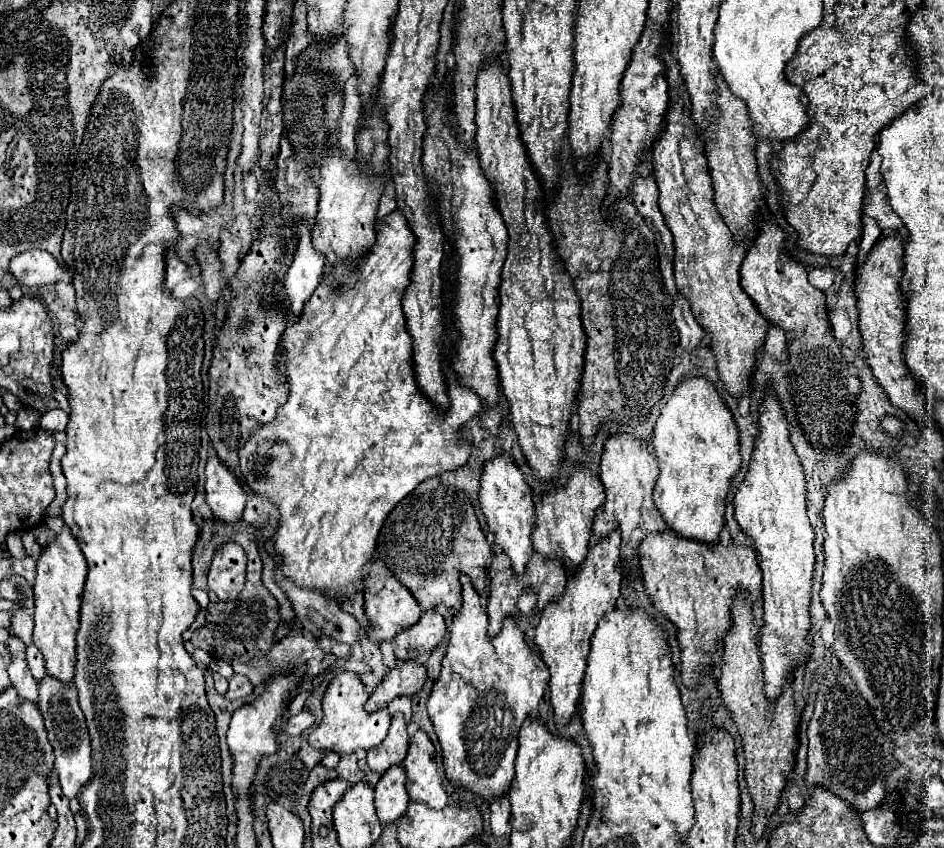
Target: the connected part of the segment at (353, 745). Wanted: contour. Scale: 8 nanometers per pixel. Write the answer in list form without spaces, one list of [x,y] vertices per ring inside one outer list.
[[[338,673],[324,697],[322,697],[322,711],[324,711],[324,719],[322,723],[318,725],[318,729],[314,729],[308,737],[308,743],[314,747],[314,749],[320,749],[320,751],[336,751],[336,753],[354,753],[358,749],[372,749],[372,747],[378,747],[386,733],[388,733],[388,727],[390,727],[390,715],[388,715],[388,709],[378,709],[376,713],[368,713],[364,709],[364,703],[368,701],[368,691],[366,687],[362,685],[360,677],[354,675],[354,673]]]

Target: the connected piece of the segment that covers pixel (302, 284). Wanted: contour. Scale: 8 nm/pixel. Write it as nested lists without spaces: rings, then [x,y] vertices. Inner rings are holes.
[[[302,223],[300,225],[300,243],[296,247],[290,269],[286,271],[286,275],[282,279],[286,301],[290,305],[288,309],[296,317],[300,317],[308,297],[312,297],[316,285],[322,281],[322,267],[324,267],[324,255],[320,255],[312,247],[310,231],[308,231],[306,223]]]

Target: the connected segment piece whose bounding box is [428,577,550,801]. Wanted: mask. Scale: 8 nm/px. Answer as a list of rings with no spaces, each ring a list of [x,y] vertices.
[[[462,577],[462,593],[464,603],[452,621],[440,679],[434,683],[428,699],[428,715],[442,747],[444,773],[450,785],[492,801],[510,789],[518,753],[518,731],[526,719],[538,717],[550,673],[540,655],[528,647],[512,617],[506,617],[498,637],[488,639],[488,617],[468,577]]]

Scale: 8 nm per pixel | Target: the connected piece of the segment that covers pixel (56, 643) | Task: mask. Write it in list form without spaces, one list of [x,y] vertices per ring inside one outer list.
[[[66,527],[60,535],[56,535],[56,541],[46,545],[36,569],[36,583],[34,583],[34,645],[44,655],[46,673],[64,685],[70,685],[74,681],[74,665],[76,665],[76,633],[80,627],[80,601],[84,591],[88,565],[84,561],[82,549],[78,547],[78,541],[74,541],[70,529]]]

